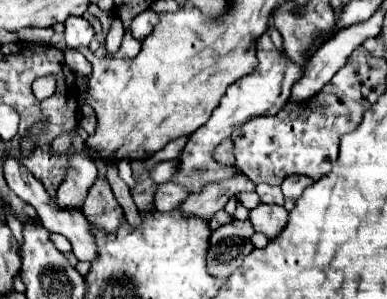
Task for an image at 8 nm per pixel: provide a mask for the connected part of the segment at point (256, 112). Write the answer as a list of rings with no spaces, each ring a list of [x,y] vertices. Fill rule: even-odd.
[[[269,27],[259,39],[257,39],[257,59],[259,59],[259,65],[255,67],[253,73],[241,77],[239,81],[235,81],[227,93],[223,95],[219,107],[213,111],[213,115],[209,117],[209,121],[205,125],[201,125],[195,133],[189,135],[189,141],[187,145],[183,147],[183,153],[179,155],[179,161],[177,161],[177,167],[175,167],[175,173],[171,177],[173,183],[181,185],[181,187],[191,187],[193,191],[199,187],[205,187],[211,183],[213,177],[217,177],[217,181],[227,181],[233,177],[233,169],[227,169],[219,163],[213,161],[213,151],[225,141],[231,137],[231,133],[247,123],[247,119],[253,119],[253,117],[259,117],[259,115],[275,115],[287,101],[289,101],[289,93],[291,93],[291,87],[295,83],[295,79],[299,79],[299,75],[303,75],[303,67],[295,67],[295,63],[291,63],[285,55],[283,55],[283,49],[277,47],[271,39],[271,33],[275,27]],[[193,169],[205,169],[203,177],[205,177],[205,183],[195,183],[195,181],[189,181],[185,179],[185,173],[193,171]]]

